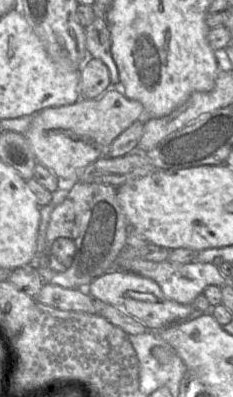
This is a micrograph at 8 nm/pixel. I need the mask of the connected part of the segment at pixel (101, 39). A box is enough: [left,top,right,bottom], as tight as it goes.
[85,16,120,87]

